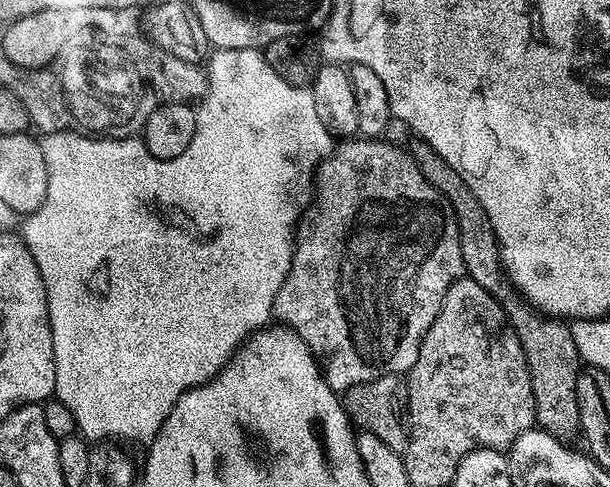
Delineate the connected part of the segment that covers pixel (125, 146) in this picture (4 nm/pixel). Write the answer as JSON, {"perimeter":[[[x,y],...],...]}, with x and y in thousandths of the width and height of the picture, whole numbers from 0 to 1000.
{"perimeter":[[[351,99],[341,115],[343,125],[336,129],[338,152],[341,158],[341,183],[336,187],[334,199],[321,218],[323,263],[320,265],[320,281],[313,290],[308,310],[303,316],[287,322],[285,326],[256,326],[241,306],[236,283],[208,283],[208,285],[169,285],[138,275],[130,269],[82,269],[66,287],[70,306],[70,331],[77,331],[77,396],[70,405],[70,421],[64,421],[64,429],[57,437],[39,444],[38,456],[31,466],[31,483],[44,511],[56,530],[57,544],[62,546],[64,565],[70,577],[70,593],[77,610],[77,643],[84,659],[84,700],[90,717],[90,799],[87,811],[102,828],[116,848],[116,856],[123,856],[128,887],[141,903],[152,901],[179,901],[172,906],[192,906],[185,901],[238,901],[249,903],[257,883],[267,873],[267,864],[280,848],[280,840],[293,823],[293,815],[311,795],[330,795],[341,778],[351,778],[370,749],[374,749],[382,727],[389,723],[390,713],[415,686],[416,680],[426,680],[448,655],[448,620],[451,618],[451,602],[457,602],[457,593],[464,585],[464,577],[470,569],[470,561],[477,552],[477,536],[480,534],[480,493],[487,472],[487,456],[492,454],[493,441],[507,427],[508,415],[516,390],[516,361],[520,345],[526,341],[526,333],[539,320],[541,310],[549,300],[548,279],[541,277],[539,267],[530,257],[530,248],[523,248],[523,232],[516,232],[516,203],[508,181],[480,177],[474,168],[464,164],[451,142],[446,142],[436,125],[433,107],[426,99],[411,101],[366,101]]]}

